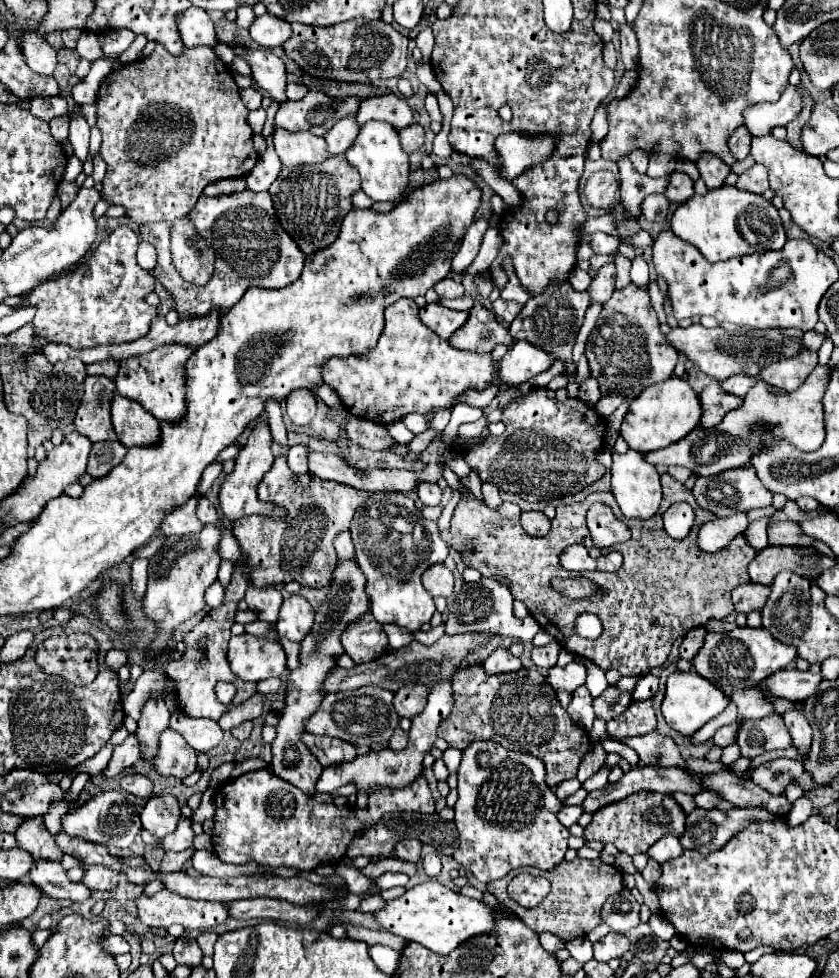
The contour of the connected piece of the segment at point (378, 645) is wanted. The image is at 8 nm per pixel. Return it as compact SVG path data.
M366 612L354 624L346 626L340 642L346 654L356 664L372 662L374 656L380 656L388 648L388 638L382 632L382 626L374 620L374 616L370 616L370 612Z

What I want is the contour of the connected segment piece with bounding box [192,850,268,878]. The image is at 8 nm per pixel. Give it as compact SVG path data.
M196 850L192 854L192 868L204 876L216 876L216 878L232 878L232 876L242 876L242 874L252 874L252 872L268 872L266 868L258 868L258 864L234 866L234 864L220 862L212 850Z

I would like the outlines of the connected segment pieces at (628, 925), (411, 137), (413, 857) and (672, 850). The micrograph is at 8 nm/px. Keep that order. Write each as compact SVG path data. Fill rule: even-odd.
M622 890L618 896L610 896L602 908L604 922L614 930L626 934L636 928L640 922L640 904L628 890Z
M410 124L408 128L402 128L400 130L400 142L406 148L406 152L412 154L414 150L422 148L424 146L424 134L426 134L426 130L420 124Z
M402 840L402 842L396 844L394 852L402 860L418 862L420 860L420 852L422 852L422 842L418 842L418 840Z
M664 836L664 838L660 838L654 846L650 846L650 850L648 850L646 854L648 854L652 860L656 860L658 864L664 864L664 862L668 862L668 860L678 858L682 852L684 852L684 850L682 850L678 838L674 838L674 836Z

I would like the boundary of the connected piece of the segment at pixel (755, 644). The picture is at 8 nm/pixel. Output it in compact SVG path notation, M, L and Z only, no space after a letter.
M734 628L730 632L706 632L704 646L698 656L694 656L694 670L718 686L726 696L736 690L758 686L778 670L784 670L796 660L796 648L774 638L766 628Z

